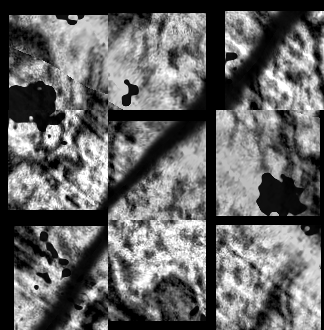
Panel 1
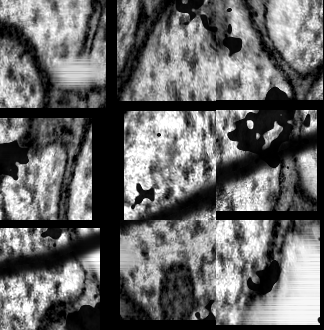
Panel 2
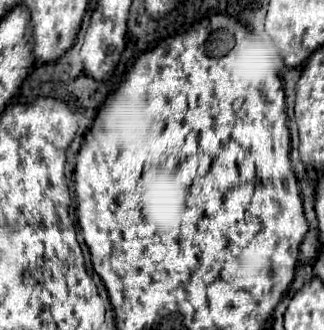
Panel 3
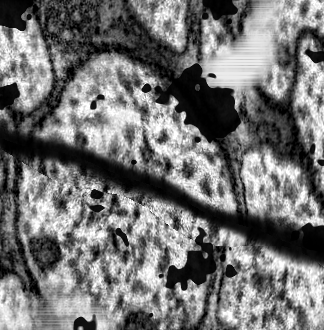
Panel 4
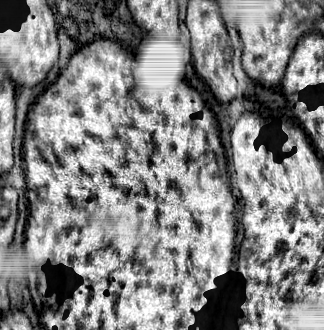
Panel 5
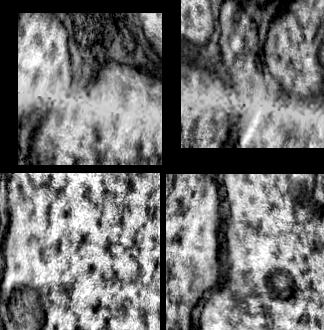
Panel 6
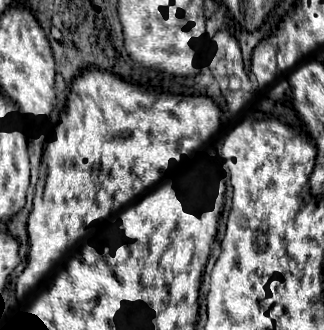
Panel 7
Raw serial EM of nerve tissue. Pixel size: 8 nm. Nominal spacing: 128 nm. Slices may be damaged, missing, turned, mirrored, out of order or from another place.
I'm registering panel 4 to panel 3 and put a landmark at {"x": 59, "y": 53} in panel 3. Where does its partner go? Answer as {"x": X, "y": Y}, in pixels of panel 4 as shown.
{"x": 265, "y": 84}

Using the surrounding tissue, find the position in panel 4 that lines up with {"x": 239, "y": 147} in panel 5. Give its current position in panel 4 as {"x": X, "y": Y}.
{"x": 243, "y": 185}

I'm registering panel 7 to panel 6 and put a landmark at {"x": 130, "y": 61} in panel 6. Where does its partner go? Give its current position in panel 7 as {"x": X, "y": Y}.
{"x": 111, "y": 59}

